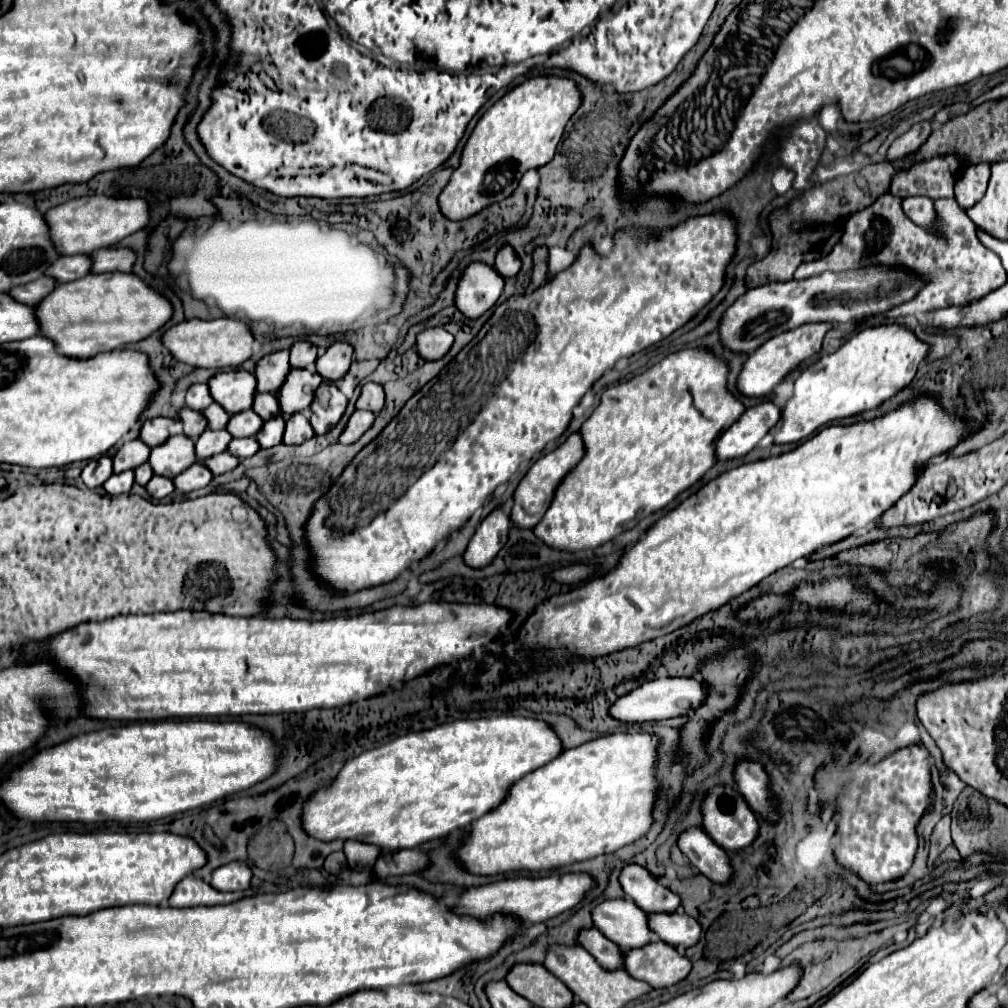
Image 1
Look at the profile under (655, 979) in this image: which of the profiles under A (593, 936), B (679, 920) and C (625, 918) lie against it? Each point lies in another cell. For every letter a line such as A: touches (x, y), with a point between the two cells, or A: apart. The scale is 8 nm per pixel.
A: touches (623, 957)
B: touches (665, 942)
C: touches (639, 947)

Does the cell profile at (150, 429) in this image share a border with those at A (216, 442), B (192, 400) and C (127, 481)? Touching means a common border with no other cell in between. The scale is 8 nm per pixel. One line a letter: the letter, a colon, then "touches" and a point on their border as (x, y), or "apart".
A: apart
B: apart
C: apart

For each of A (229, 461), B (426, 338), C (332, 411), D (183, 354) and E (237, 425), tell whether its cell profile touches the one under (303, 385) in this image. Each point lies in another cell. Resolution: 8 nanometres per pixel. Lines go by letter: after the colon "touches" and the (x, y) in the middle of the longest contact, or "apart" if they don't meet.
A: apart
B: apart
C: touches (314, 393)
D: apart
E: apart

